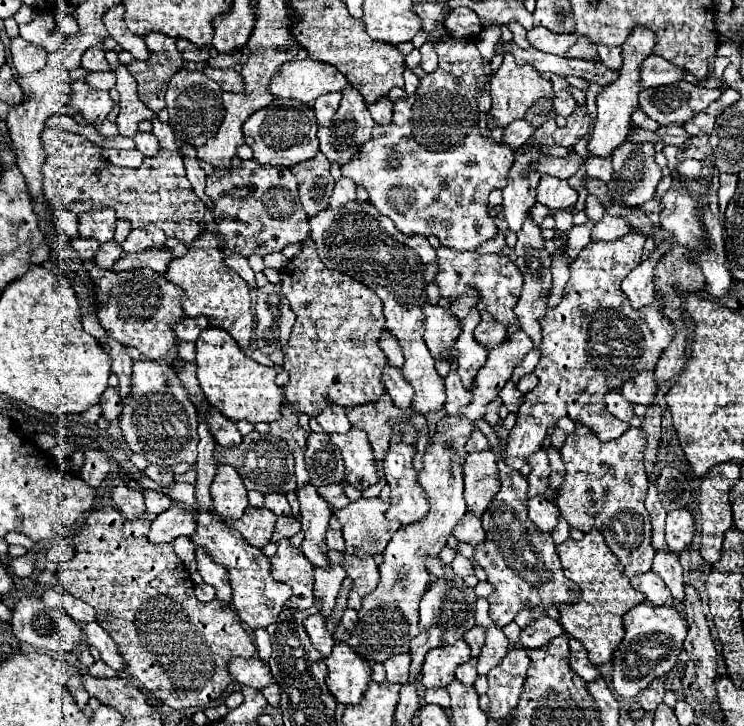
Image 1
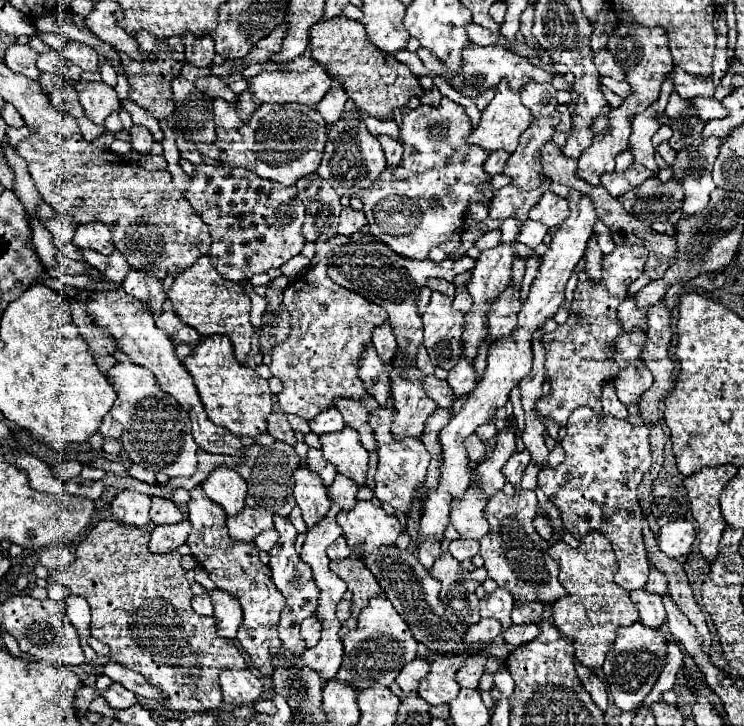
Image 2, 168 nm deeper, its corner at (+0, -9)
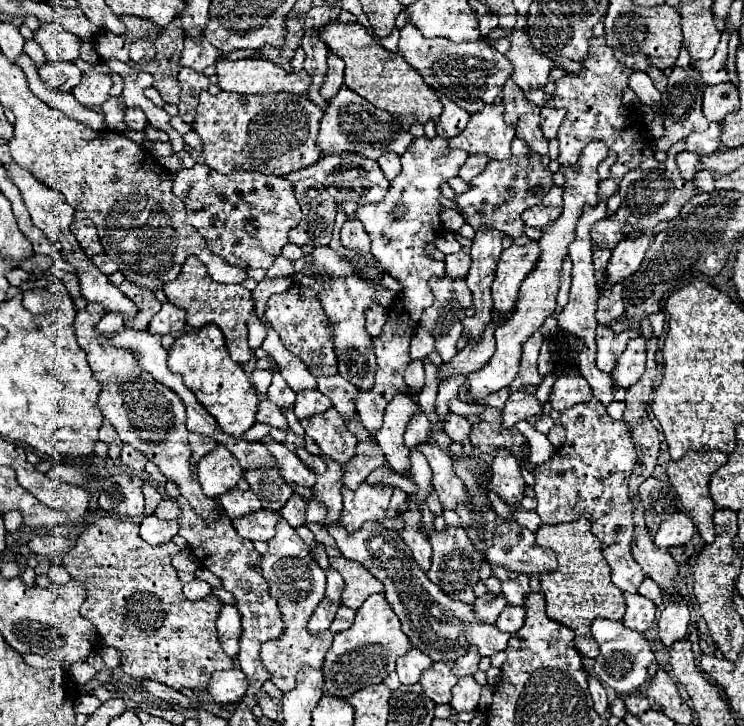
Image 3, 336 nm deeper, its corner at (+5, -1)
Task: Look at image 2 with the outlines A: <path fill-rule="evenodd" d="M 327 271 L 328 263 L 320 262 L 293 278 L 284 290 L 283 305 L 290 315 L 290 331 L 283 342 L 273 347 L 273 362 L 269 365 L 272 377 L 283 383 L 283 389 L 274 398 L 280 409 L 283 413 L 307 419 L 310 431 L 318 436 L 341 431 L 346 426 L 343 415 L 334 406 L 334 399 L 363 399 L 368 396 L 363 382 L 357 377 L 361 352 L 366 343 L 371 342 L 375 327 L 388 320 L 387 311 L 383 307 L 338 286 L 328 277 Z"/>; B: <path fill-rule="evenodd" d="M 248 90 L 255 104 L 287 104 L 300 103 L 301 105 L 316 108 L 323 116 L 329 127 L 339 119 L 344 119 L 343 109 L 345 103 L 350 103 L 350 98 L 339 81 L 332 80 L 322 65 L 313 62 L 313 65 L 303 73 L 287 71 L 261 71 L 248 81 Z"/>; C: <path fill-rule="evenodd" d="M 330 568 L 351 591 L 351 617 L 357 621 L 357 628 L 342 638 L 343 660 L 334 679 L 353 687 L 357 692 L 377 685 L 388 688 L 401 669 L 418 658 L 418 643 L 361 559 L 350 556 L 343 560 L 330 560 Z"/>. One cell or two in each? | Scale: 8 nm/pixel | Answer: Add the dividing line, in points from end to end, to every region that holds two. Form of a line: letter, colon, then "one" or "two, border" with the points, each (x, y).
A: two, border (333, 406), (330, 405), (321, 410), (307, 421)
B: two, border (332, 80), (324, 95), (316, 103), (316, 107)
C: two, border (383, 594), (381, 593), (373, 597), (355, 617)

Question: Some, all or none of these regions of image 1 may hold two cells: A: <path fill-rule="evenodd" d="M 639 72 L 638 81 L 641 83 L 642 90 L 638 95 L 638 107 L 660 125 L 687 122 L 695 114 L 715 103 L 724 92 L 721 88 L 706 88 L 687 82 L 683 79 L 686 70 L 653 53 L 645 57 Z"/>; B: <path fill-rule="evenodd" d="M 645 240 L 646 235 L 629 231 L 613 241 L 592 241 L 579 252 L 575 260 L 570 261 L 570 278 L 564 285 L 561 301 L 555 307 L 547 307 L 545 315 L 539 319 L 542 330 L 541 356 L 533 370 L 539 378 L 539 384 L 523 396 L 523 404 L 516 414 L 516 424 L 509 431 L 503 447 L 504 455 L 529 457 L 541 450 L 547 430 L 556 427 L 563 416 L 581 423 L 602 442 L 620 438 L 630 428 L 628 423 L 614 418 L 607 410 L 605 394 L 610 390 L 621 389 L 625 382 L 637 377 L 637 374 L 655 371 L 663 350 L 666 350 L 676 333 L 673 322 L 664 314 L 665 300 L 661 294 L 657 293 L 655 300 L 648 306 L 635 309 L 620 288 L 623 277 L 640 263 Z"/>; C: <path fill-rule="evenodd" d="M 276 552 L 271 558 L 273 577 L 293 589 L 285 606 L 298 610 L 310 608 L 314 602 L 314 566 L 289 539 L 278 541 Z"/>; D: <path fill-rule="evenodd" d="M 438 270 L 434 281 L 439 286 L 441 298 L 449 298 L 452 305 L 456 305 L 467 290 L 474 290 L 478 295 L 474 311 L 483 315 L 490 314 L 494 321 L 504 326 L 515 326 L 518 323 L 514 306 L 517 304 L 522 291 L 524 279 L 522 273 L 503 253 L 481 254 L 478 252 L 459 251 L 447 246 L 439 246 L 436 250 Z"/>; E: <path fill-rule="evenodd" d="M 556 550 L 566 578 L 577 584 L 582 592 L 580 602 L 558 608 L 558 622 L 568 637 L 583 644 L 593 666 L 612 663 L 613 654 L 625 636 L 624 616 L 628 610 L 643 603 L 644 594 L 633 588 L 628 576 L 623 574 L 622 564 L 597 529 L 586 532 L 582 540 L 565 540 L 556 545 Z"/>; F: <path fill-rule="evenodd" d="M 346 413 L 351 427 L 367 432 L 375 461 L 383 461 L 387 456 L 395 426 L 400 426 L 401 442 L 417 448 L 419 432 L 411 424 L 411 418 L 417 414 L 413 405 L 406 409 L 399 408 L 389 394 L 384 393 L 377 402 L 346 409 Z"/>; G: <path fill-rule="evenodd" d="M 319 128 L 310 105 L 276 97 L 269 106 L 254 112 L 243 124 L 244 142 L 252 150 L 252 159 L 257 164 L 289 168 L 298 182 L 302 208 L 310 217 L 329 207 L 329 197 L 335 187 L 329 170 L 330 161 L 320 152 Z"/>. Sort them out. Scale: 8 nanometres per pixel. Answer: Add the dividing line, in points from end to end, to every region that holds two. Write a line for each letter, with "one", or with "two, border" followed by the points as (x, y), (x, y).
A: two, border (682, 79), (673, 83), (642, 89)
B: one
C: one
D: one
E: one
F: one
G: two, border (319, 151), (312, 157), (288, 167)

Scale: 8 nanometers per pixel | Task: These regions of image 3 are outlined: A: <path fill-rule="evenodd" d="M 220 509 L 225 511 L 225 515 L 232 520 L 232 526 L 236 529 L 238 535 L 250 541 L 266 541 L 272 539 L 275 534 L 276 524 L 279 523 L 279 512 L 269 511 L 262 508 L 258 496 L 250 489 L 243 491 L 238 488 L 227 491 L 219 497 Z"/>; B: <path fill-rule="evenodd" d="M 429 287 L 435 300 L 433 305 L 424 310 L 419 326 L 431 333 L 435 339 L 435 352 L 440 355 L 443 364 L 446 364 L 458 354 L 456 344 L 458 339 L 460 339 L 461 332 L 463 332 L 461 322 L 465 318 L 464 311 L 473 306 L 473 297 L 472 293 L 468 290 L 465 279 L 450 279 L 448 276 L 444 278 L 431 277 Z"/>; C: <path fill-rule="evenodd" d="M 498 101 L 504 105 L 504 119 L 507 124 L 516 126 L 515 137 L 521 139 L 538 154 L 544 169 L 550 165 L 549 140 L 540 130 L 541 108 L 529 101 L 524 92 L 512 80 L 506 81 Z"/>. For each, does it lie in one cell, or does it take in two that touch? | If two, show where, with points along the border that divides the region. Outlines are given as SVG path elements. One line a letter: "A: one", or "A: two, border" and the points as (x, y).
A: two, border (263, 508), (247, 514), (232, 520)
B: one
C: one

